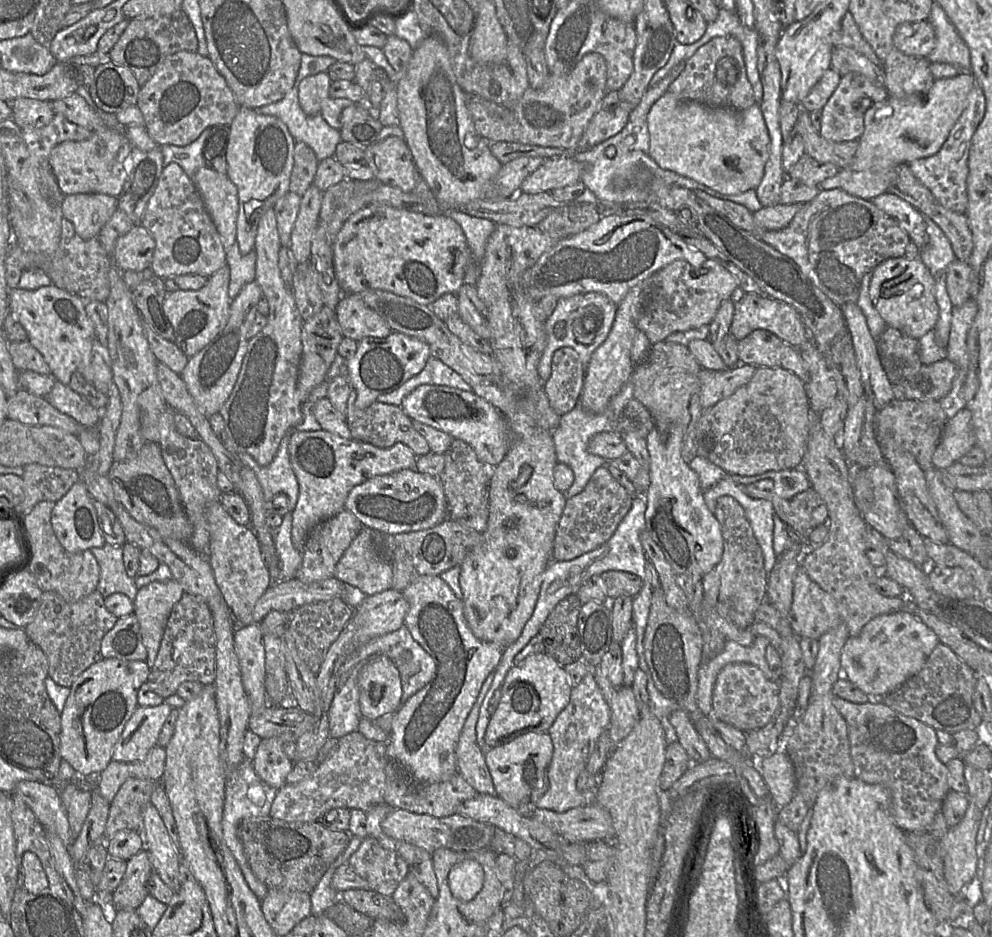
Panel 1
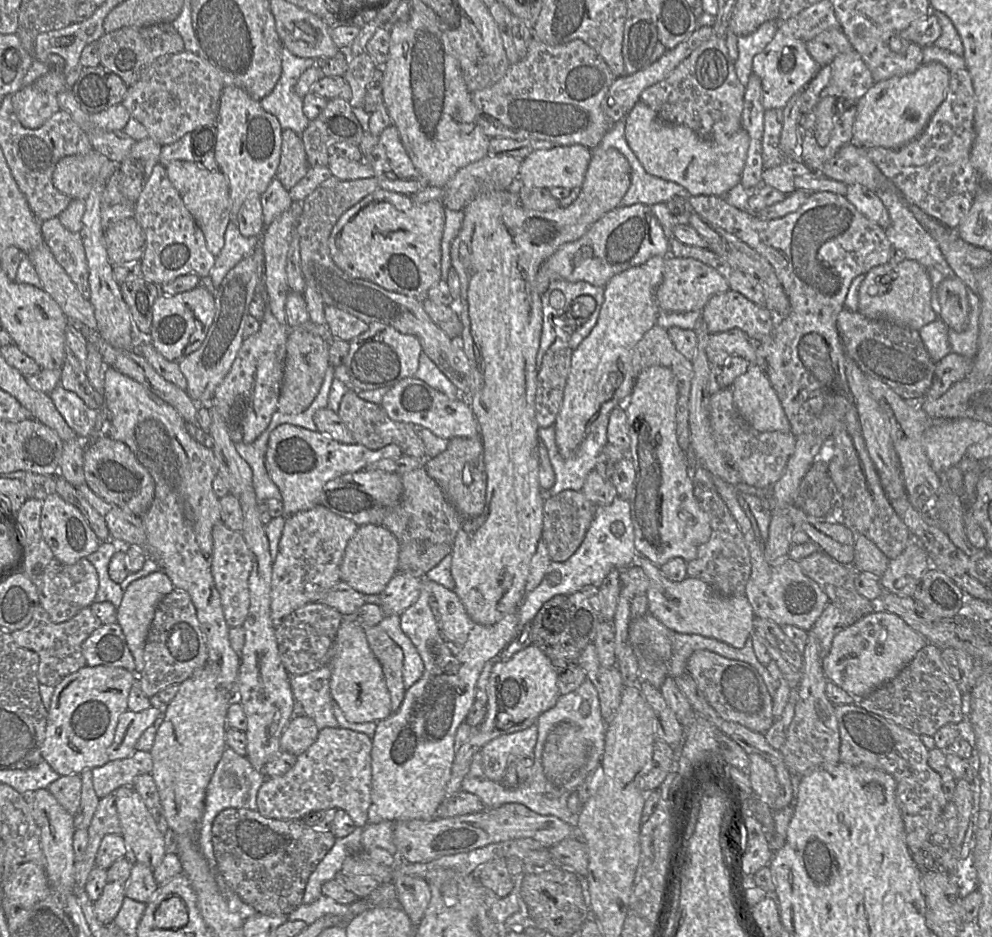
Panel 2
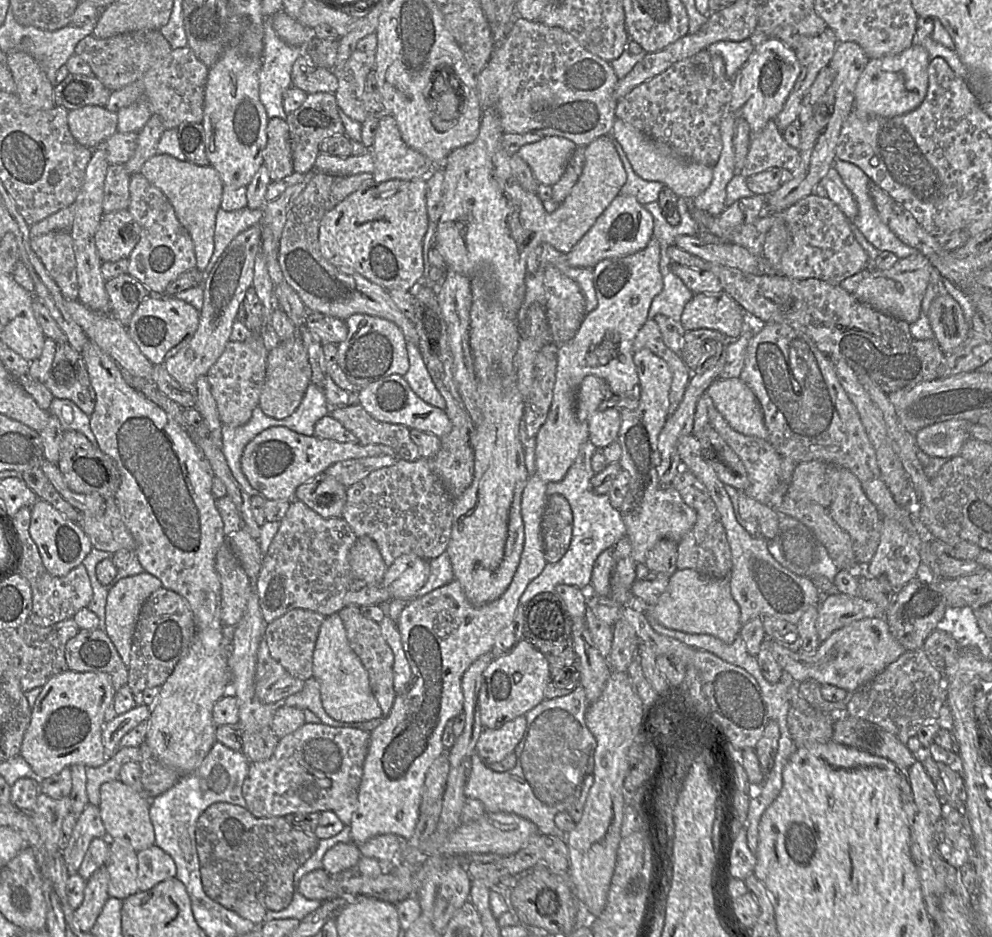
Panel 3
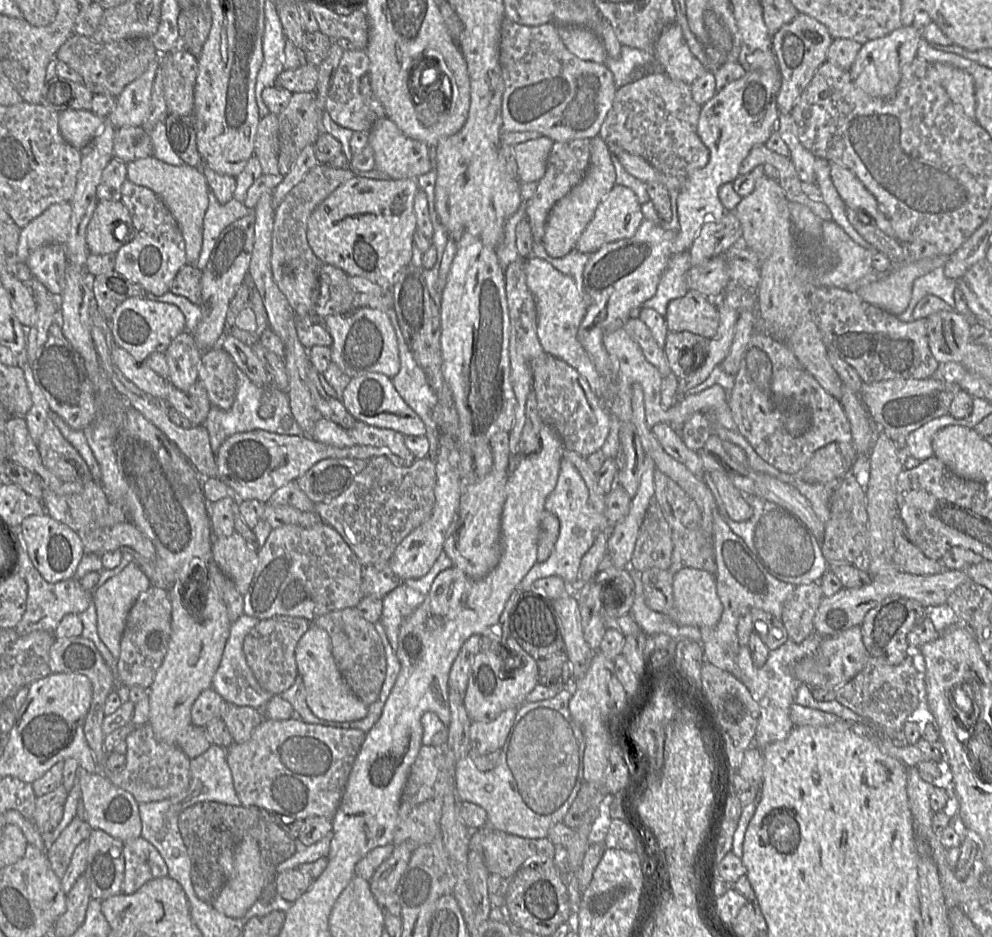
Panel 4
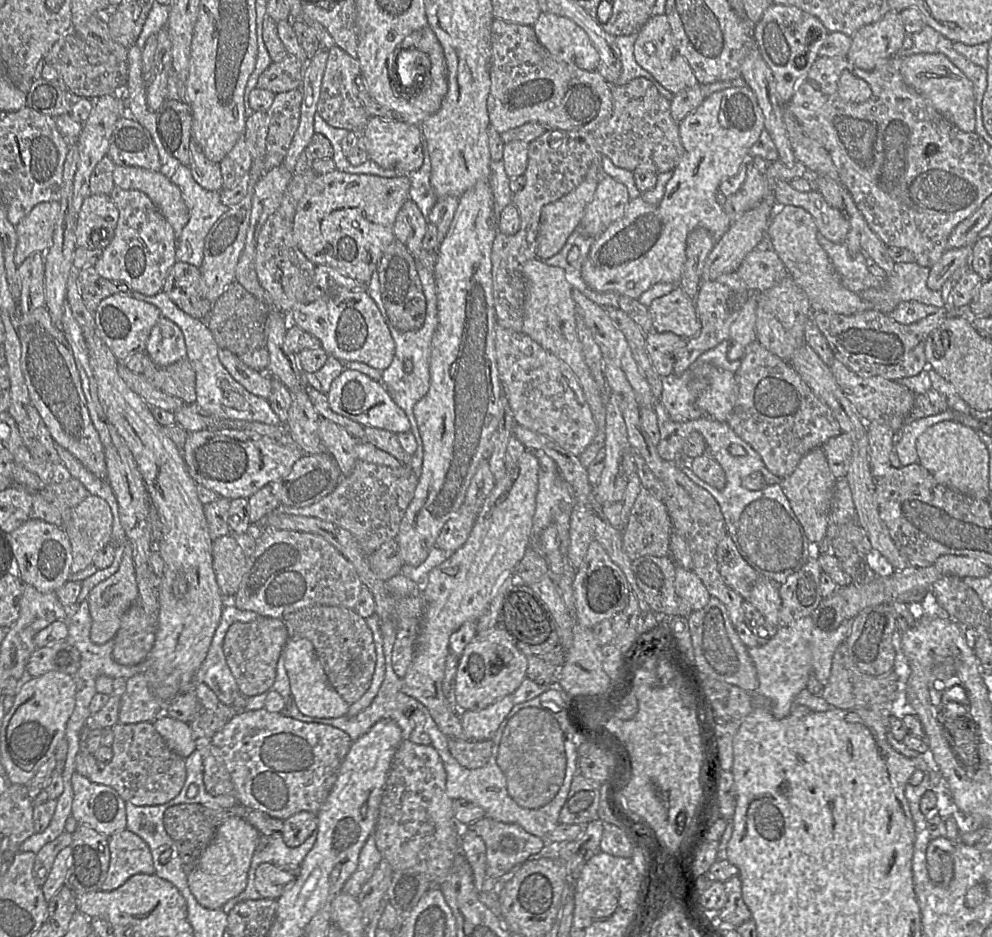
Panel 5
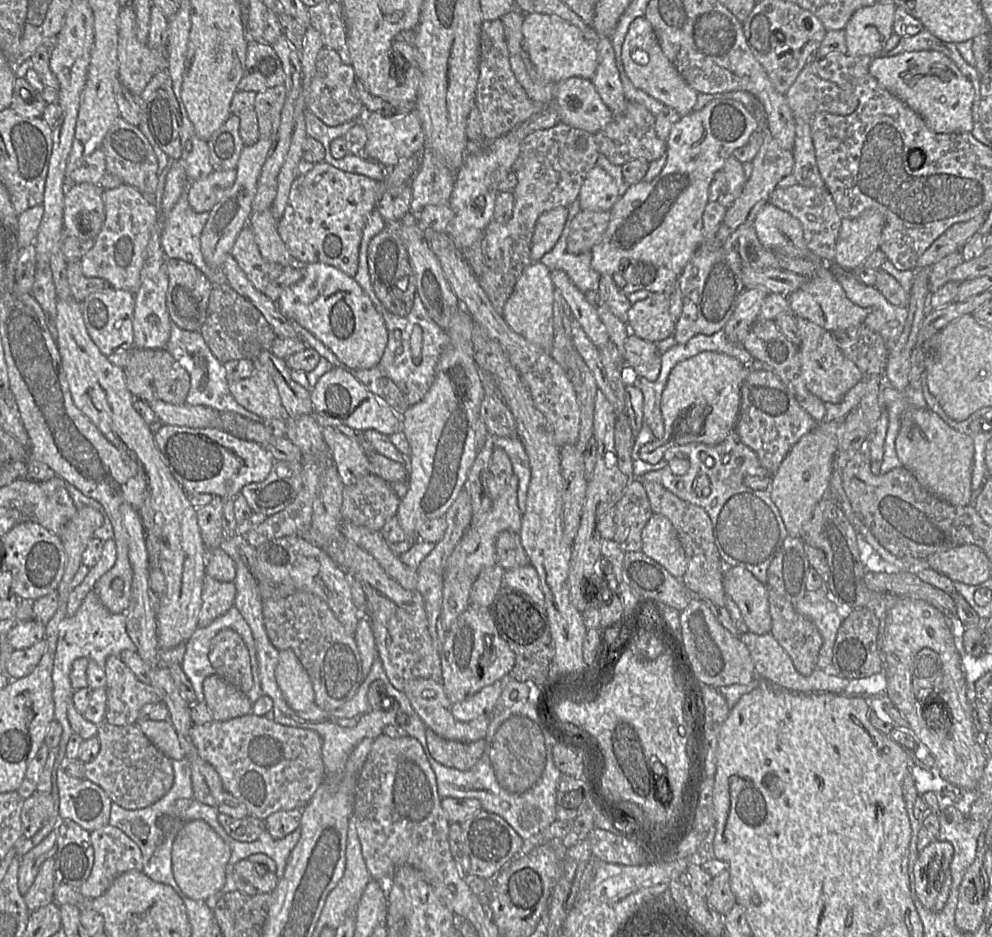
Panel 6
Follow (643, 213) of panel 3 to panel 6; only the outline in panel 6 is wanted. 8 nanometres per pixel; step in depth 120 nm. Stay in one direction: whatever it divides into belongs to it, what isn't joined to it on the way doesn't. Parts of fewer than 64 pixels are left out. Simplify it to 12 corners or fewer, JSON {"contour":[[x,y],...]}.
{"contour":[[596,165],[577,200],[583,210],[606,212],[619,198],[615,180]]}

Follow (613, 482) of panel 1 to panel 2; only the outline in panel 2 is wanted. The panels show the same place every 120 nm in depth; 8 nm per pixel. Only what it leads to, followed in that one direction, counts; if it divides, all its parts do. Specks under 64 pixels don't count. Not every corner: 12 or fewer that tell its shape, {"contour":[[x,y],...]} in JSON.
{"contour":[[596,469],[580,491],[547,497],[542,539],[552,561],[582,544],[617,497]]}

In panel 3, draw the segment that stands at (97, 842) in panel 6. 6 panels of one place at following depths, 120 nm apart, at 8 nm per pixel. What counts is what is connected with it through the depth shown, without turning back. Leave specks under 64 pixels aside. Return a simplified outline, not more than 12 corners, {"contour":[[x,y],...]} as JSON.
{"contour":[[157,845],[137,852],[140,891],[176,876]]}

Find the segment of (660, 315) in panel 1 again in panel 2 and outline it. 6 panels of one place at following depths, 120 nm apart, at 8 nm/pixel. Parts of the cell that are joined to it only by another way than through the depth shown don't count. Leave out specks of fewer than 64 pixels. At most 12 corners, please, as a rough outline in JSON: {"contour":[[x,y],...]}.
{"contour":[[667,256],[659,311],[701,312],[729,290],[714,268]]}

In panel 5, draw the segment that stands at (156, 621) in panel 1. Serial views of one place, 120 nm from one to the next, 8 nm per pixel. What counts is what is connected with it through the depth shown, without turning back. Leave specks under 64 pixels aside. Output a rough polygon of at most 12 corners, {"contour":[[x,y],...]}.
{"contour":[[132,548],[118,570],[88,595],[91,640],[114,639],[136,602]]}

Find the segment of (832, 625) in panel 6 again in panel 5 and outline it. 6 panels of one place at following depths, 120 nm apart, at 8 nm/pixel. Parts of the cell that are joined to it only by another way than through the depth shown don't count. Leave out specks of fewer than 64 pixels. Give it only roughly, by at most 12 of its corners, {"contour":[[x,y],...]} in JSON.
{"contour":[[811,616],[778,624],[747,647],[758,679],[748,692],[790,715],[810,676],[829,680],[852,621],[833,631]]}

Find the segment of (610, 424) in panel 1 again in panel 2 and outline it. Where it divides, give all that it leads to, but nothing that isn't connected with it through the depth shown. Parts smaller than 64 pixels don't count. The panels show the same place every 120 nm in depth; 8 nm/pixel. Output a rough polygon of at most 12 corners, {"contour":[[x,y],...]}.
{"contour":[[609,415],[572,457],[559,453],[555,428],[539,429],[555,472],[552,497],[580,491],[607,443]]}

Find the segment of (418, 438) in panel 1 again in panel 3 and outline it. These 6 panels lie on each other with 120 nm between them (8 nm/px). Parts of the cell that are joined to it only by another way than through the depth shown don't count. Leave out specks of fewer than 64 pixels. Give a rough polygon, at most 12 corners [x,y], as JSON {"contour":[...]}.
{"contour":[[360,404],[331,415],[361,445],[389,446],[404,461],[421,458],[405,425],[380,422]]}

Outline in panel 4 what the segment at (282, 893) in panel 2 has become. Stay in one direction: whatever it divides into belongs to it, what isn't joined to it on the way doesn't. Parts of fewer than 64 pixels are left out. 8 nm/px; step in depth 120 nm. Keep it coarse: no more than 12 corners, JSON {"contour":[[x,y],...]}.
{"contour":[[200,802],[161,846],[168,877],[212,903],[232,874],[236,846],[255,838],[261,901],[277,894],[292,839],[253,806]]}

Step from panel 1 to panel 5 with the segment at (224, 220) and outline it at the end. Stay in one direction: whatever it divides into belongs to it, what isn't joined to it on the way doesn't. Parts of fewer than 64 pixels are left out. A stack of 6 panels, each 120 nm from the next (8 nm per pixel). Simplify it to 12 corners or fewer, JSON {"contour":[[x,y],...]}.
{"contour":[[116,166],[115,186],[145,193],[174,229],[188,223],[181,191],[160,171]]}

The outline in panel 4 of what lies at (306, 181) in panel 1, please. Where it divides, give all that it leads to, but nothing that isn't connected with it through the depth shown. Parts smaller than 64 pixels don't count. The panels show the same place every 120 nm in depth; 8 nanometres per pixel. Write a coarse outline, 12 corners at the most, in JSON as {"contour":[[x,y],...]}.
{"contour":[[279,120],[259,121],[254,144],[263,174],[278,175]]}

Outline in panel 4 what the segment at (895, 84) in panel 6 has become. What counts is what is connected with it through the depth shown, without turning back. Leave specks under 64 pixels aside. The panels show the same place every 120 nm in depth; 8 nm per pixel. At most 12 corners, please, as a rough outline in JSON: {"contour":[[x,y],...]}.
{"contour":[[929,63],[927,77],[975,120],[975,86],[970,74]]}

